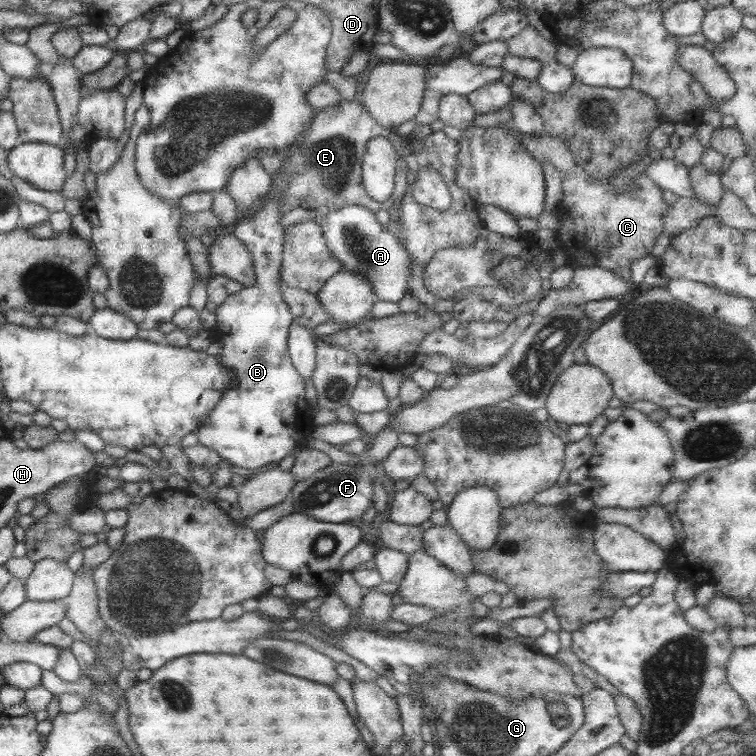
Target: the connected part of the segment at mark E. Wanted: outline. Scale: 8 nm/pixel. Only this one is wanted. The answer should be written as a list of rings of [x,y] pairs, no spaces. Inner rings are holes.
[[[354,99],[340,100],[337,104],[317,111],[310,125],[307,135],[297,144],[290,144],[287,150],[287,160],[281,163],[281,173],[287,179],[286,188],[279,198],[279,204],[290,204],[314,213],[318,206],[327,206],[328,210],[337,210],[342,206],[362,206],[375,213],[378,210],[387,210],[396,206],[401,200],[405,189],[409,186],[406,178],[406,164],[403,159],[397,158],[395,185],[391,196],[383,202],[371,200],[362,188],[359,170],[365,143],[370,138],[381,136],[387,138],[396,150],[405,146],[408,136],[401,136],[394,128],[385,129],[369,117],[368,112]]]

